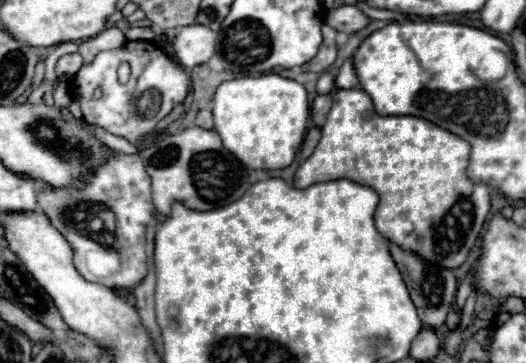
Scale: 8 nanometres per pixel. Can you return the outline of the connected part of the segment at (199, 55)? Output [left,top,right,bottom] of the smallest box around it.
[172,23,216,69]

